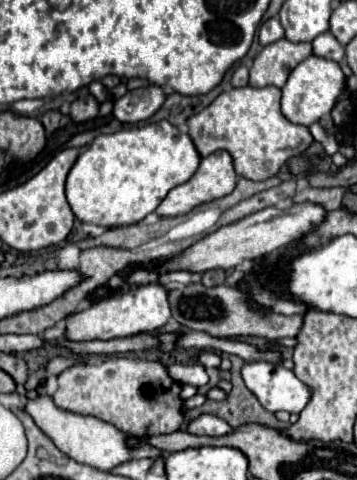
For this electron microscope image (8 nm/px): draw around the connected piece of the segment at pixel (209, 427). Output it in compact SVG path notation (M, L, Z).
M202 414L196 420L192 420L188 426L190 434L200 434L200 436L226 436L232 430L234 428L228 422L212 416L212 414Z

